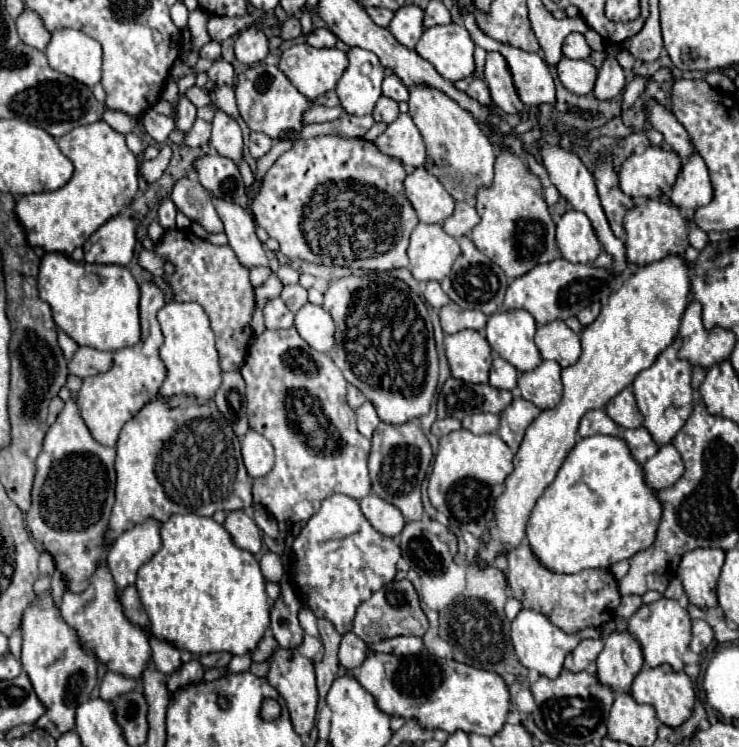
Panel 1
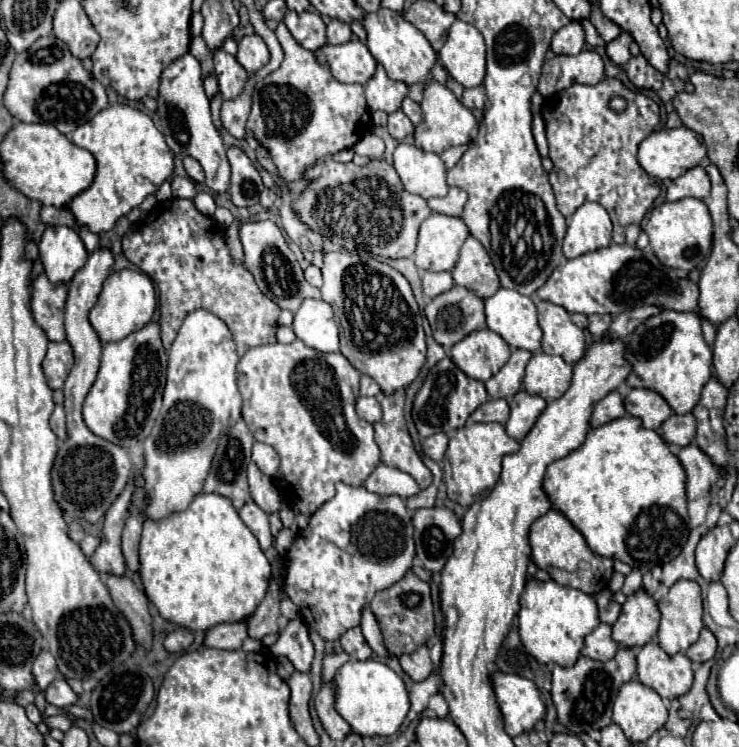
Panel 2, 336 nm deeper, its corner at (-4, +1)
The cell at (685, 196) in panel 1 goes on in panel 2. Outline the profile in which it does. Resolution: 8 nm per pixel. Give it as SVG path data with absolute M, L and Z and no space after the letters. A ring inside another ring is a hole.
M702 166L690 168L686 174L676 178L668 186L666 200L674 202L674 200L682 200L686 196L692 196L692 198L698 198L698 200L706 200L710 196L710 180L708 180Z

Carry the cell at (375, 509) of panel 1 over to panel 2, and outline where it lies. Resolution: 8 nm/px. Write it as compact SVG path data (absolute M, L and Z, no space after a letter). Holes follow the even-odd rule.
M378 464L378 468L364 482L364 488L368 492L380 494L380 496L396 494L404 500L410 496L416 496L420 492L420 488L412 476L408 476L406 472L402 472L398 468L390 468L386 464Z

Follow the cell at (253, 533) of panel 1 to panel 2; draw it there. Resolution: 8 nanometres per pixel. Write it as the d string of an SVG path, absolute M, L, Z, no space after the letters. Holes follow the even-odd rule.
M246 502L238 514L240 514L242 522L250 528L250 532L258 538L260 548L268 550L272 546L272 540L274 540L272 534L270 534L268 514L264 514L262 508L258 508L254 502Z

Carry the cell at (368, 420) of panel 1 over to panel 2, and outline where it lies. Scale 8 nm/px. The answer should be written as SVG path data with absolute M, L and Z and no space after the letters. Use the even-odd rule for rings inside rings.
M358 398L356 412L362 420L370 424L376 424L378 420L382 420L382 408L380 408L378 398Z

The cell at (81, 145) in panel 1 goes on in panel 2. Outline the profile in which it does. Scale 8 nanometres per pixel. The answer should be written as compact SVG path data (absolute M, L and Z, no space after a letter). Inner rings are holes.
M108 106L90 122L78 126L70 140L96 158L96 176L92 184L68 204L76 220L76 230L82 226L94 234L112 230L122 216L126 216L134 206L140 206L142 200L148 194L154 194L164 180L172 178L174 162L164 136L150 116L132 106Z

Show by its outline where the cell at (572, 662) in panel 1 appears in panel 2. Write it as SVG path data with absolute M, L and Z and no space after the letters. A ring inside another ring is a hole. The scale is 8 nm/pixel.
M598 624L598 628L586 636L582 656L592 658L592 660L600 660L600 662L610 660L618 650L618 644L612 640L610 632L612 632L612 626Z

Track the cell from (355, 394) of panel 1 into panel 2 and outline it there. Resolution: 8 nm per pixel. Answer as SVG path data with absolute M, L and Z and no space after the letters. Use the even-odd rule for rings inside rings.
M362 376L360 378L360 396L380 396L380 386L370 376Z

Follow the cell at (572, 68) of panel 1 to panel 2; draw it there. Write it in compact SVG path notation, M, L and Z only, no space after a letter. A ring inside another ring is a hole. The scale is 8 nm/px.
M582 50L578 56L554 56L542 66L538 92L548 98L572 84L598 84L602 78L604 64L594 50Z

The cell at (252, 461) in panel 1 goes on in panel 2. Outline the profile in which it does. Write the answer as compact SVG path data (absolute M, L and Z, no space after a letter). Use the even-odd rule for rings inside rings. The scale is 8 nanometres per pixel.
M256 442L252 448L252 462L270 478L276 476L278 472L278 464L280 464L280 456L276 454L276 450L268 444Z

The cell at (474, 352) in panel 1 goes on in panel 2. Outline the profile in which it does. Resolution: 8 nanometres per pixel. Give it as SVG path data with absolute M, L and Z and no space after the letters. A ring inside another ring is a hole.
M476 330L452 346L450 358L458 368L480 382L494 376L510 358L508 344L492 330Z

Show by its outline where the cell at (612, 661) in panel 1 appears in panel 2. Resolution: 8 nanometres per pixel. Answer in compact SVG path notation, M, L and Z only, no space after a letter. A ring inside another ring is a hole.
M640 590L622 604L622 614L612 626L612 640L622 648L640 648L656 636L658 624L660 612L656 600Z

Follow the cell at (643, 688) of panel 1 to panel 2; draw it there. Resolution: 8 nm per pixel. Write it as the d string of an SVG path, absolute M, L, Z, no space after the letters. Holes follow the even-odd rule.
M648 642L636 652L638 680L656 690L662 700L674 700L692 688L694 672L686 654L668 656L656 642Z

